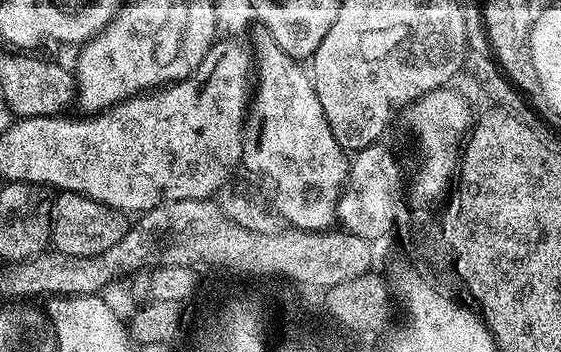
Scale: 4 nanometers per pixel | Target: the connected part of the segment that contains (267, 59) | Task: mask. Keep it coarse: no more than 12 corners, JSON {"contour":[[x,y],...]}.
{"contour":[[264,39],[244,167],[285,224],[339,220],[351,160],[306,65]]}

